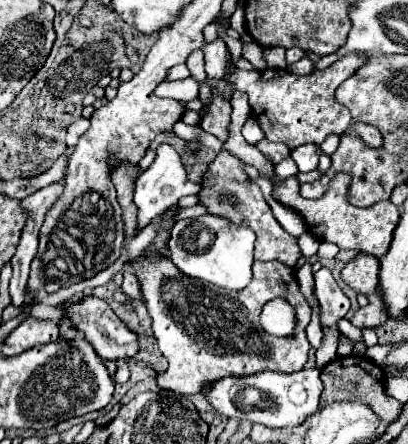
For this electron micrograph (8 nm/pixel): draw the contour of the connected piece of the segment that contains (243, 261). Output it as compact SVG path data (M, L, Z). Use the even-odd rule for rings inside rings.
M205 213L195 219L177 221L171 229L171 235L173 235L173 263L187 277L213 283L227 291L239 291L249 285L255 233L247 225L237 225L225 217Z

